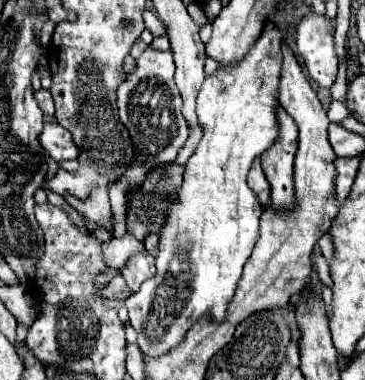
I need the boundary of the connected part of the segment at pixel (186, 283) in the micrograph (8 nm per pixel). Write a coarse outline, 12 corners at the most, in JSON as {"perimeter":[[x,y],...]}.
{"perimeter":[[281,31],[197,95],[203,137],[125,301],[159,357],[225,315],[279,135]]}

